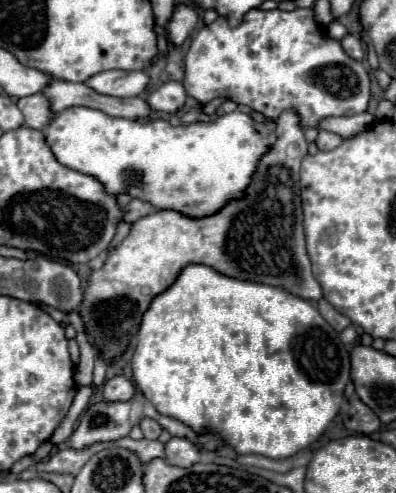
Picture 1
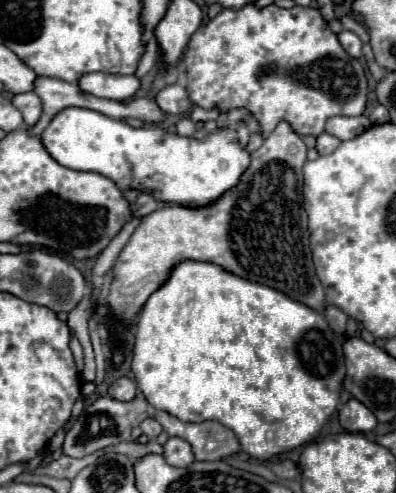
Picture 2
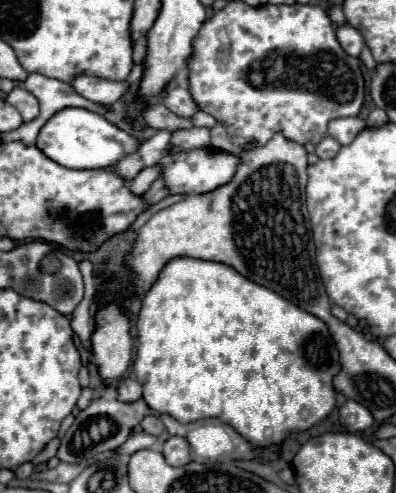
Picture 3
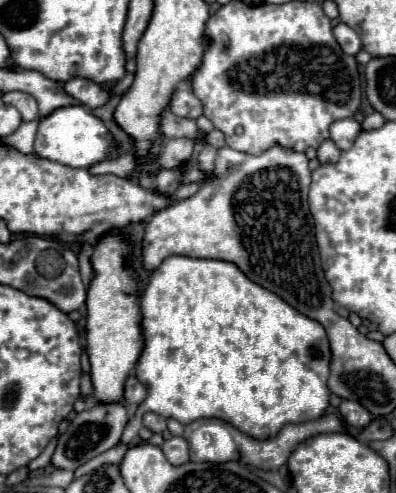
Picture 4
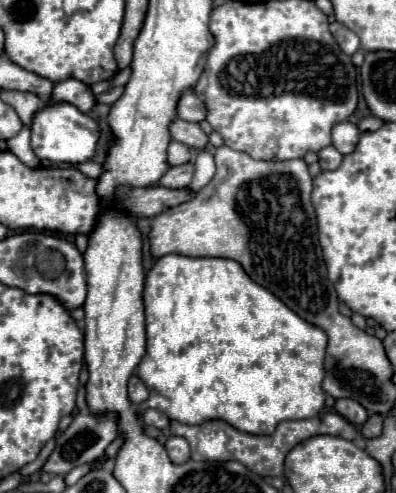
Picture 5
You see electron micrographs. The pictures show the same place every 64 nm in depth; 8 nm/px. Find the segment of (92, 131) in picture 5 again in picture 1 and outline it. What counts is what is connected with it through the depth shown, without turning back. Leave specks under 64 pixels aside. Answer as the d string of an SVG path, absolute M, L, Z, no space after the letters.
M76 106L60 112L44 134L60 164L100 180L108 194L126 192L150 202L154 210L176 210L188 218L212 216L228 200L244 196L256 164L276 142L274 132L256 130L252 116L238 110L210 122L172 126L168 120L138 122Z

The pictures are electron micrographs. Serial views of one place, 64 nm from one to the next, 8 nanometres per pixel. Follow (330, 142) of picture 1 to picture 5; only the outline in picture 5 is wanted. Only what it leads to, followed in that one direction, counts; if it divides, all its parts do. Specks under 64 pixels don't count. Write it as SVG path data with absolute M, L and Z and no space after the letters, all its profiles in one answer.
M326 146L318 152L318 158L320 158L320 168L322 170L336 170L342 162L342 154L334 148L334 146Z

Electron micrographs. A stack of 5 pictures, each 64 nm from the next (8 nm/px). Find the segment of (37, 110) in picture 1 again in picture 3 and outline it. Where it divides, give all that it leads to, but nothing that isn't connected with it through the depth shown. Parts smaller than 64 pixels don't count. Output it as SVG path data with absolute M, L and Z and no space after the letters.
M14 88L10 94L8 94L8 104L12 104L14 108L18 108L18 112L22 114L22 118L24 118L24 122L32 122L36 116L38 116L38 112L40 112L40 108L38 108L38 100L28 92L28 90L24 90L24 88Z

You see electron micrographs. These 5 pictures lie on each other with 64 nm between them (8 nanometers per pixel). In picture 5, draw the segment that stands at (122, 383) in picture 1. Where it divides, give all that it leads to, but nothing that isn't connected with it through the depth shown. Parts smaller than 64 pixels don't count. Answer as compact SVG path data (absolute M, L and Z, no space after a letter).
M136 374L128 380L128 398L132 404L140 404L140 402L148 400L148 388Z

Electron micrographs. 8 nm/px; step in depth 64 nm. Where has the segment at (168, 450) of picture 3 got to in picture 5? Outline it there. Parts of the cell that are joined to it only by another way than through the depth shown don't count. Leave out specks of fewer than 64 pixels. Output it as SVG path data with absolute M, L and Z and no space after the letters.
M172 436L166 440L164 446L166 446L166 452L174 464L184 464L190 458L190 446L188 446L186 438Z

